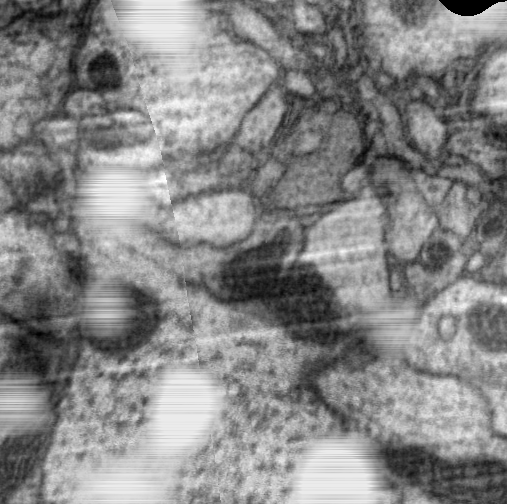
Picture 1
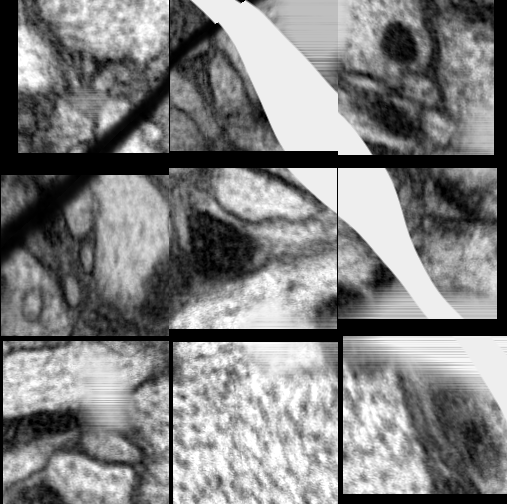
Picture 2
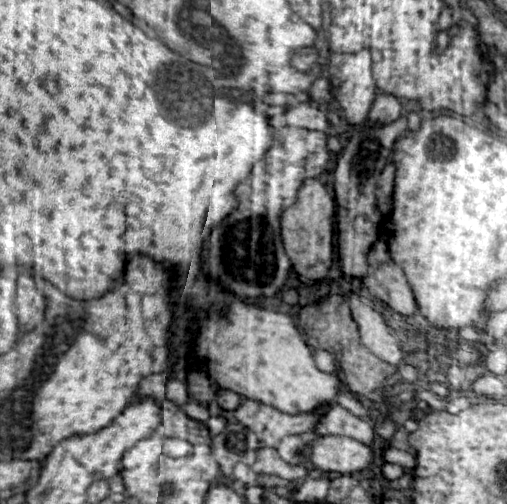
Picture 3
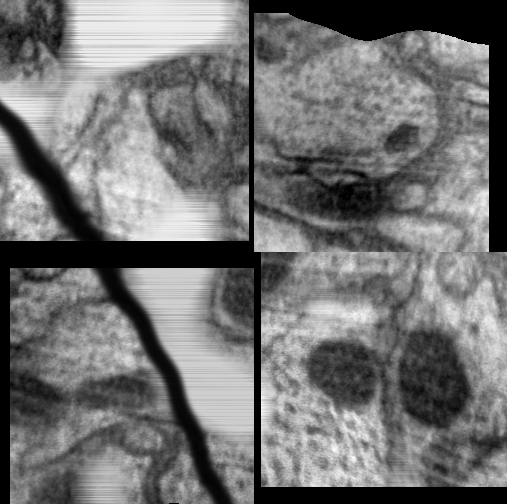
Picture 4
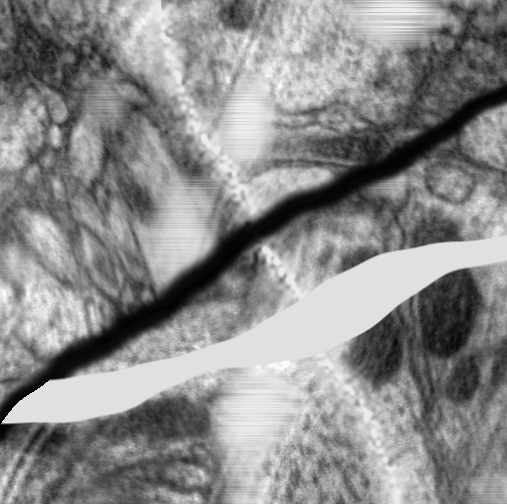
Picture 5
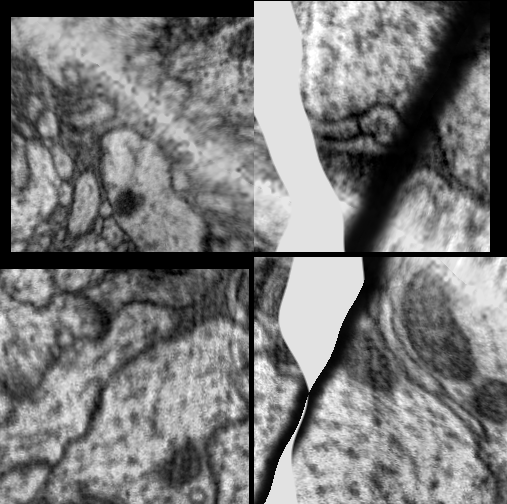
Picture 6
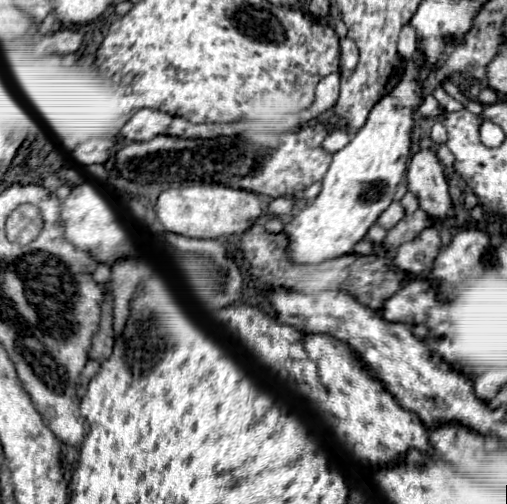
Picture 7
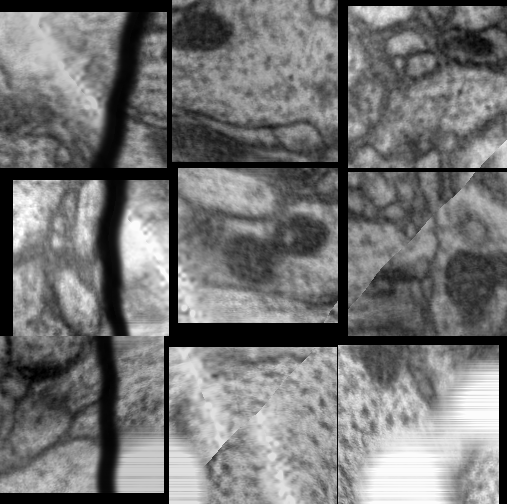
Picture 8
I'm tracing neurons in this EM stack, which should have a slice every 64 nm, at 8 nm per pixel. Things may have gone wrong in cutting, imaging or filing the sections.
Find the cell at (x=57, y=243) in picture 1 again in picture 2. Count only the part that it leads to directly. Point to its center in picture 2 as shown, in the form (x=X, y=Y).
(x=419, y=238)

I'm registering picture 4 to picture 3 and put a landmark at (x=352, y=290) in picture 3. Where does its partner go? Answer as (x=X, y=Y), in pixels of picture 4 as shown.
(x=243, y=153)

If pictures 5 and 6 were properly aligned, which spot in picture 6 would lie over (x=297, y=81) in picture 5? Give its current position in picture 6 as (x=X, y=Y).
(x=331, y=73)

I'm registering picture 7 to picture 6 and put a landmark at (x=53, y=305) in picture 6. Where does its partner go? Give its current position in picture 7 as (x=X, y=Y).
(x=439, y=290)

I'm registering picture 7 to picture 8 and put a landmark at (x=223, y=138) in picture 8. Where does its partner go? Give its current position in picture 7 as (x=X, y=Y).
(x=215, y=142)

